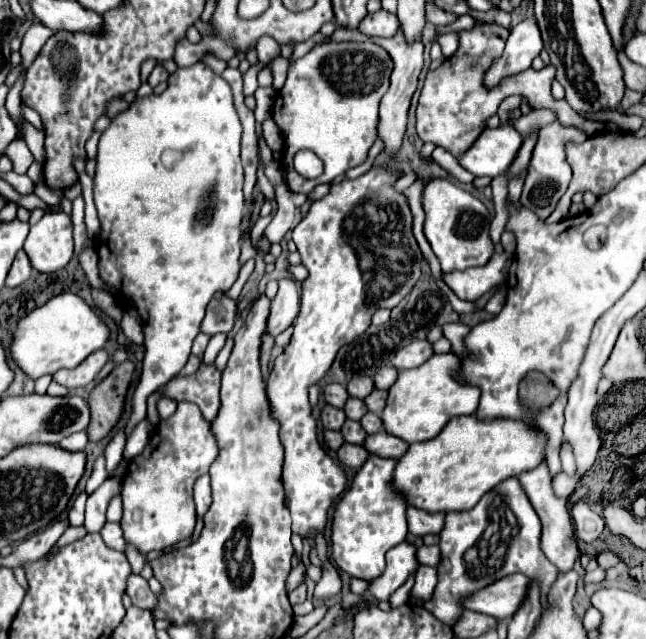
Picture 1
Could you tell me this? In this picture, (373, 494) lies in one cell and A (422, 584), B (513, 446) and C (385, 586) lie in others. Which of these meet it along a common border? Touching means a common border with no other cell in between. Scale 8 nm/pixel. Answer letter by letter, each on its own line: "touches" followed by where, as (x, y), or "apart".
A: apart
B: touches (393, 488)
C: touches (385, 560)

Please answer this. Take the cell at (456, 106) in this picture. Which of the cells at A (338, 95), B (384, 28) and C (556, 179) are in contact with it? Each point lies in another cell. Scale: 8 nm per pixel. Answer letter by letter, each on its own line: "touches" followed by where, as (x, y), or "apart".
A: apart
B: apart
C: touches (573, 125)

